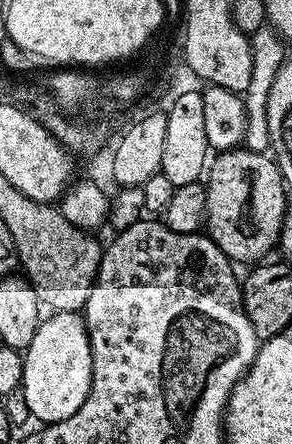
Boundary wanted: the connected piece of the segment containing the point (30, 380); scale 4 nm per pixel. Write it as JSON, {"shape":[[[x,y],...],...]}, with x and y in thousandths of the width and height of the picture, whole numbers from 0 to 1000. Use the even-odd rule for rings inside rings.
{"shape":[[[267,705],[168,707],[171,716],[134,730],[110,773],[82,791],[82,854],[68,894],[103,928],[106,941],[130,953],[216,948],[301,899],[315,872],[315,782],[295,752],[291,721]]]}

